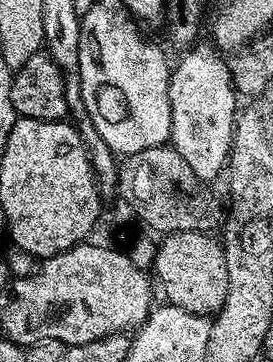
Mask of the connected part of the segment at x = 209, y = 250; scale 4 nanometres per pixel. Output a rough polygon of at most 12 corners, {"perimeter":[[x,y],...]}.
{"perimeter":[[170,233],[157,245],[164,300],[216,314],[227,259],[208,233]]}

